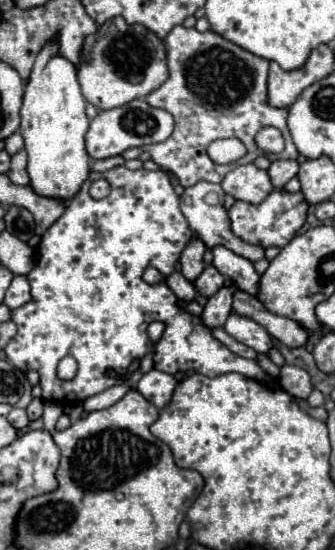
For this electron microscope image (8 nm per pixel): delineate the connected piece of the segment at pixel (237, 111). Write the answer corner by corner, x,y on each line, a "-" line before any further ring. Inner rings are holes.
176,26
164,38
164,42
166,42
166,52
168,52
170,76
160,88
156,88
154,92
150,92
146,96
146,102
150,106
170,112
176,122
174,132
168,140
146,146
152,160
160,168
172,170
174,176
178,178
178,182
184,188
188,188
200,180
218,184
232,168
236,168
238,164
250,164
258,156
266,156
268,160
278,160
278,158
296,160
298,158
300,152
296,150
296,146
290,138
288,126
286,126
288,108
274,108
268,104
268,88
266,88
268,60
228,42
226,38
218,36
212,30
198,32
196,28
-
184,102
200,106
200,110
194,112
-
206,112
210,112
210,114
206,114
-
264,126
276,126
284,134
284,140
286,140
284,152
268,154
256,146
254,136
-
220,138
242,140
244,146
248,148
248,154
242,160
232,162
232,164
212,162
206,154
206,148
210,142
220,140

